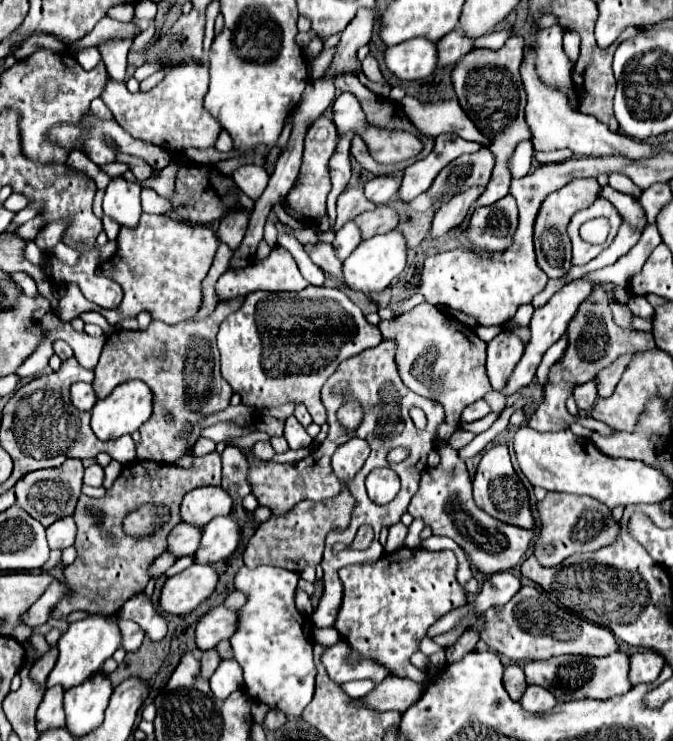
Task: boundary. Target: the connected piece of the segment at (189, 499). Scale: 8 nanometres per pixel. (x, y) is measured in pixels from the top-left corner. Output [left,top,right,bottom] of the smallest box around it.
[181,486,233,528]

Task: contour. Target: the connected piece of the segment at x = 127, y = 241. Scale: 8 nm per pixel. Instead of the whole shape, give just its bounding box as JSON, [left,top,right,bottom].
[89,214,219,324]

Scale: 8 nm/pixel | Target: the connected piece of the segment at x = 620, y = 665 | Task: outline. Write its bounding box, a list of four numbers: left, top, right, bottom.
[525,650,631,702]

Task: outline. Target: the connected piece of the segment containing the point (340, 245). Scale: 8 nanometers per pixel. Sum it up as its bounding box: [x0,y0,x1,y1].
[333,220,363,260]

